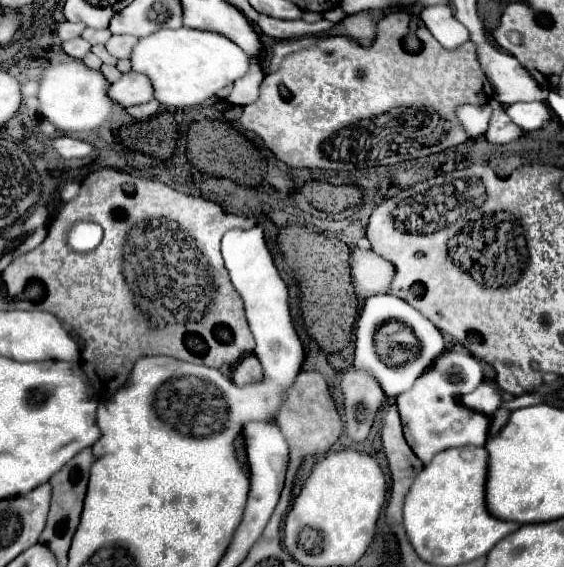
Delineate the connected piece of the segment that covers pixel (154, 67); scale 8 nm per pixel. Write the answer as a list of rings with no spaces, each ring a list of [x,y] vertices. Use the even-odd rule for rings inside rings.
[[[162,28],[134,46],[132,52],[132,70],[146,74],[152,80],[154,96],[164,106],[188,108],[198,106],[212,98],[224,86],[236,82],[250,70],[250,56],[238,48],[230,38],[218,32],[206,32],[196,28]],[[216,78],[220,82],[210,82]]]

